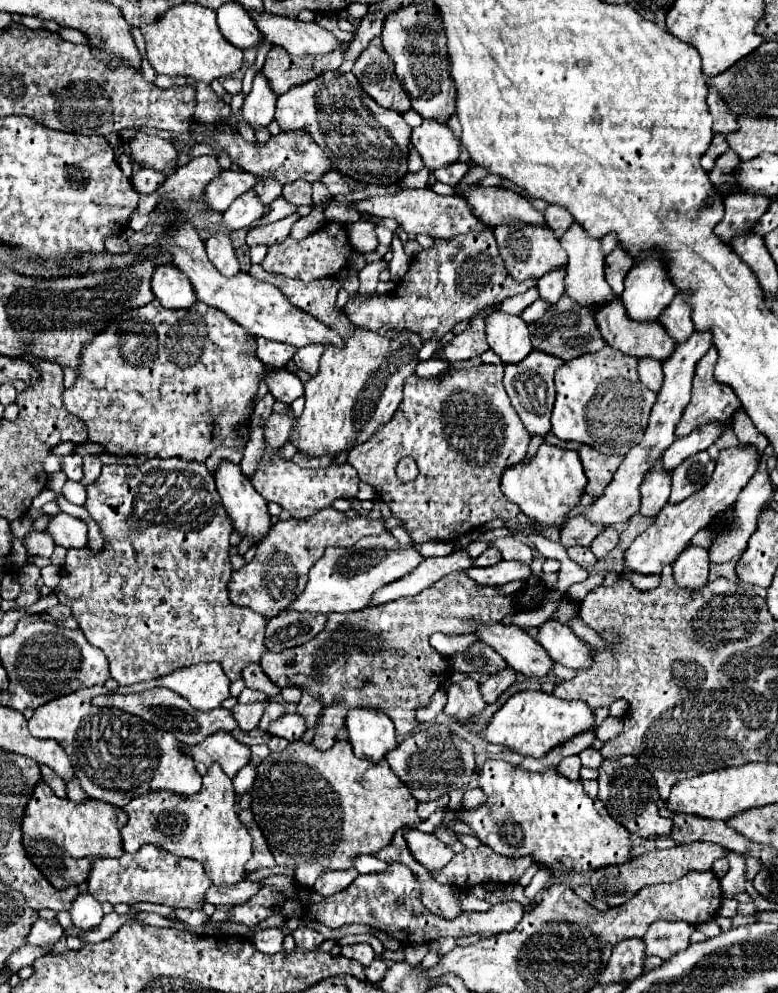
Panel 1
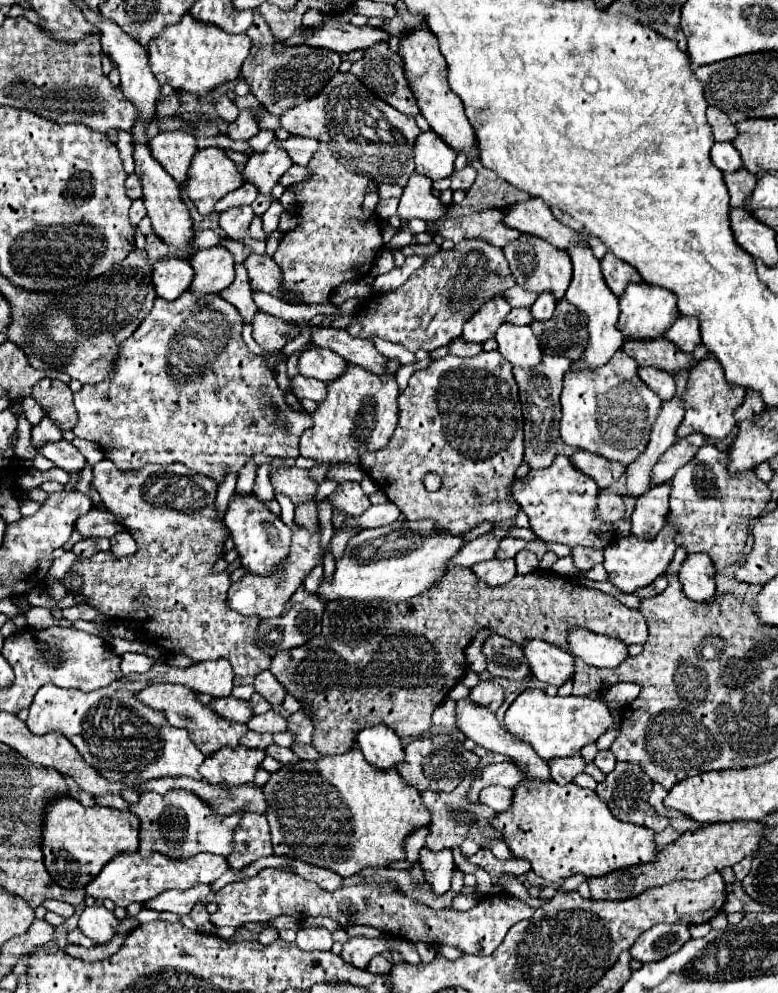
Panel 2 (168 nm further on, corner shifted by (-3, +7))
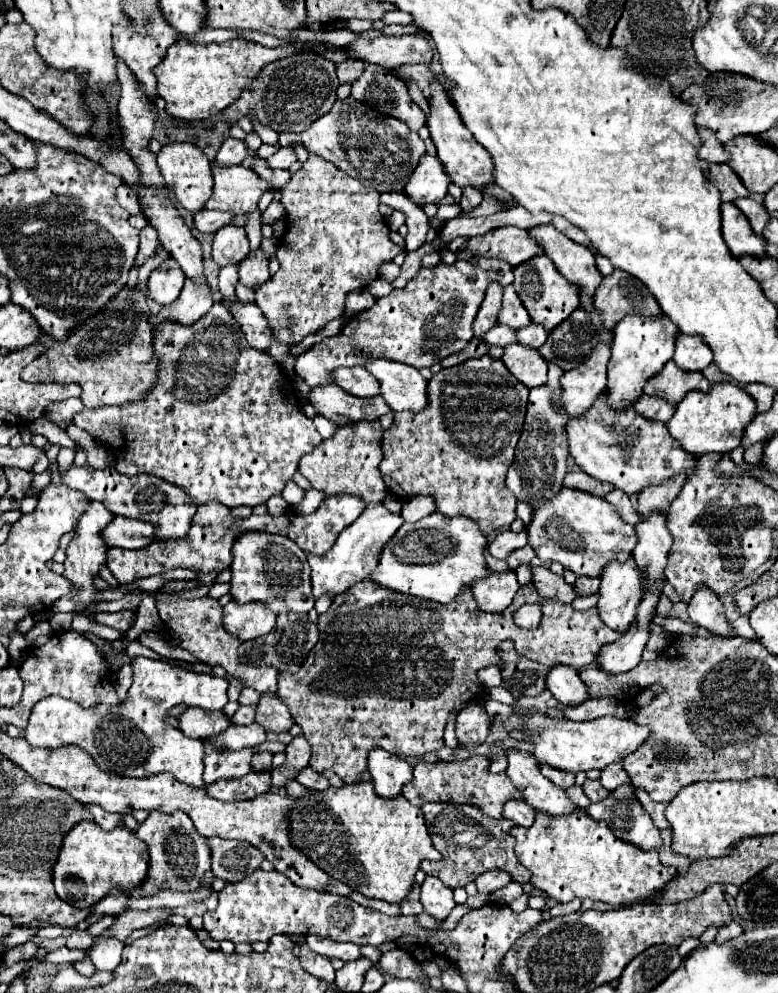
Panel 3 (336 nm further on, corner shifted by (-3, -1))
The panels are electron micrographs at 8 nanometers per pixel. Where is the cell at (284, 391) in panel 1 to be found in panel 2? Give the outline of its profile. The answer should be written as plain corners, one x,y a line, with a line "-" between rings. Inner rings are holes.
296,376
292,380
292,394
296,398
308,398
308,400
314,400
314,402
322,402
324,394
328,394
328,386
322,380
316,380
316,378

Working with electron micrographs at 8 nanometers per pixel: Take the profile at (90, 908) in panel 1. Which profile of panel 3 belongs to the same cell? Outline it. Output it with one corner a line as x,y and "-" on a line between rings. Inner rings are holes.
98,936
94,940
94,944
90,946
90,960
98,970
114,970
120,960
122,960
122,948
124,944
120,940
116,940
114,936

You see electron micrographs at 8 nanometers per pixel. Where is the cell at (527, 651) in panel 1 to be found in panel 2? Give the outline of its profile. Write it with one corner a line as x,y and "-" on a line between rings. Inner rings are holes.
532,640
524,646
524,654
530,662
532,674
544,684
562,686
574,676
574,656
554,644

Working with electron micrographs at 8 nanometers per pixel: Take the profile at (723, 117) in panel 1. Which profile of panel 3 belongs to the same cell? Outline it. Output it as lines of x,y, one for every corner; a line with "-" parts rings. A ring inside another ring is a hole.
700,128
698,134
702,138
702,148
700,148
700,158
702,160
706,160
710,164
712,162
720,162
722,164
722,162
728,162
730,160
732,154
728,154
728,150
726,150
724,144
720,146
720,142
718,142
718,138
716,138
716,134
712,130

